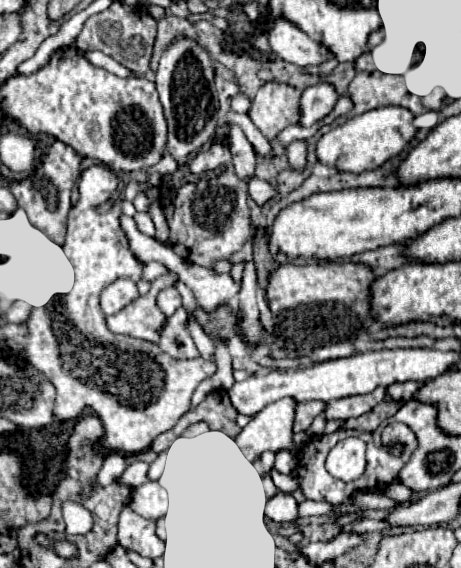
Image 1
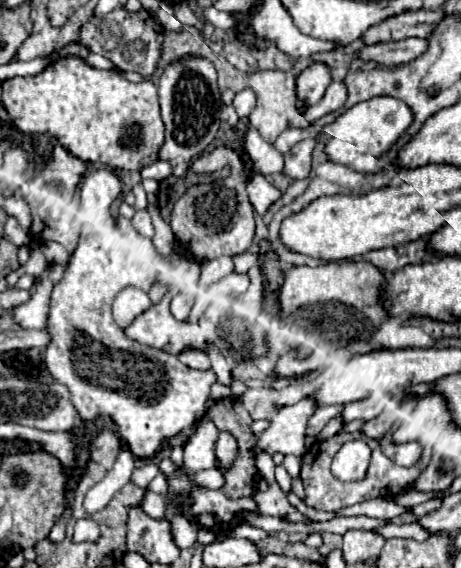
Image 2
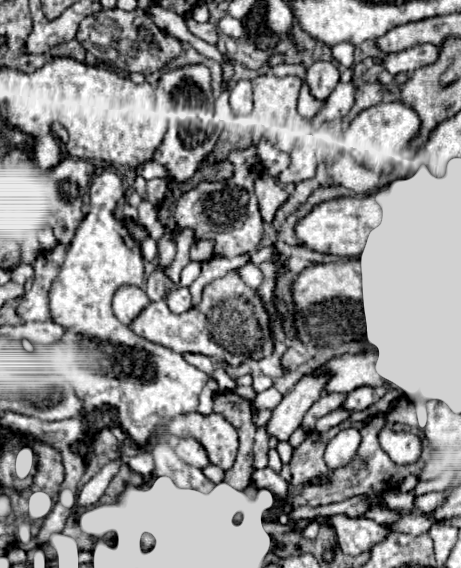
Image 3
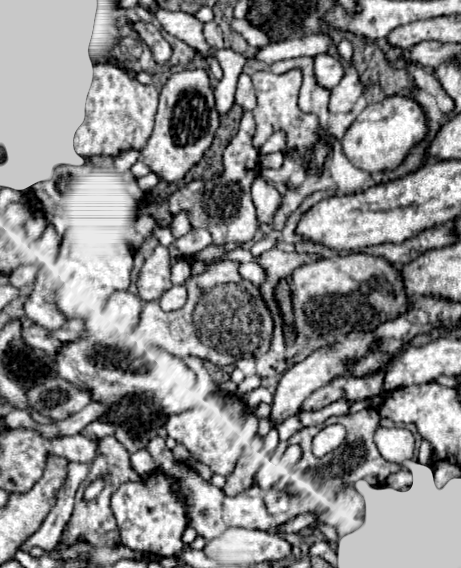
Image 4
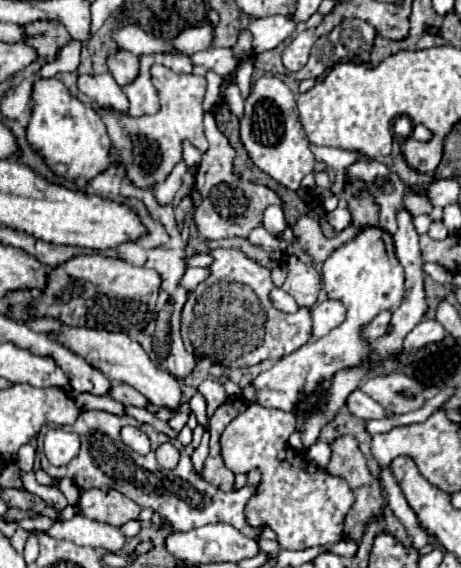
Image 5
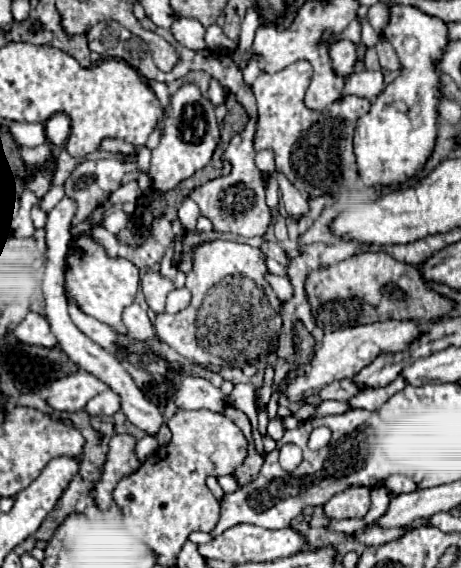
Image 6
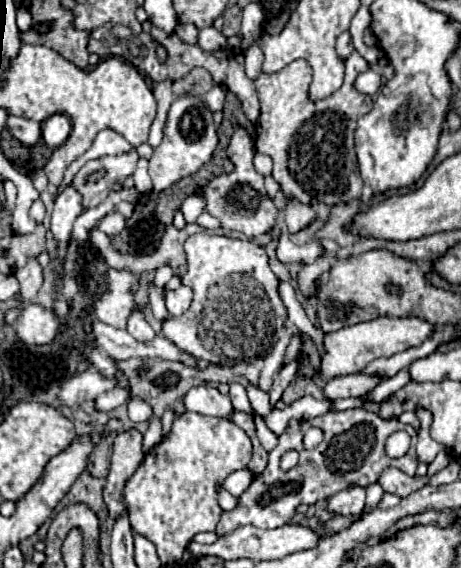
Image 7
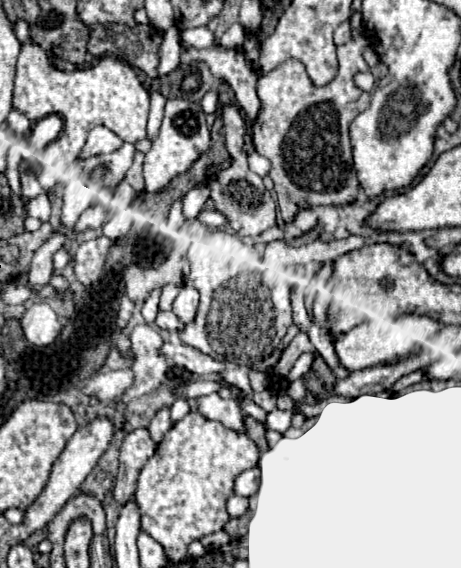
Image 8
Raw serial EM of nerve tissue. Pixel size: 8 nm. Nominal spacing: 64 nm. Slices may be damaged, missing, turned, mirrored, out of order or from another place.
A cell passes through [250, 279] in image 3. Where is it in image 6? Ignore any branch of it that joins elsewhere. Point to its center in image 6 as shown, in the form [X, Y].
[281, 286]

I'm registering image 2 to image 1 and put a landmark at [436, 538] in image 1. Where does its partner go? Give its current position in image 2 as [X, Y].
[446, 545]

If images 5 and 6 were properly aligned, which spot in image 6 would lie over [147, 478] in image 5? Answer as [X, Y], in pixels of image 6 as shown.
[313, 478]

